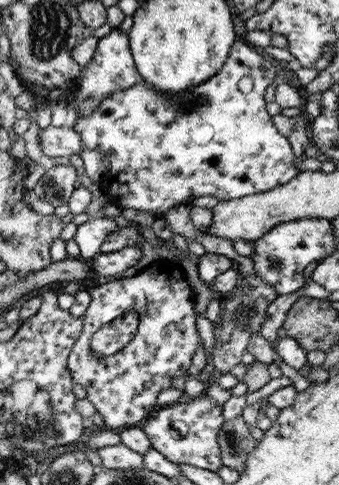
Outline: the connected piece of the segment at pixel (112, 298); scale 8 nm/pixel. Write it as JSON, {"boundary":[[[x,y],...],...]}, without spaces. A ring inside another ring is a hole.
{"boundary":[[[159,259],[133,272],[131,277],[121,277],[105,282],[91,290],[91,302],[83,315],[84,325],[81,335],[68,356],[68,367],[73,375],[73,383],[80,384],[87,392],[87,399],[94,408],[103,415],[104,428],[120,431],[123,428],[135,427],[137,422],[147,420],[149,413],[157,408],[157,396],[164,388],[171,387],[171,380],[185,376],[191,365],[193,355],[201,345],[197,333],[197,313],[194,310],[194,290],[185,278],[185,272],[177,262]],[[127,310],[135,310],[139,314],[139,324],[135,336],[119,352],[105,358],[95,358],[91,352],[91,337],[102,326],[105,326]]]}

